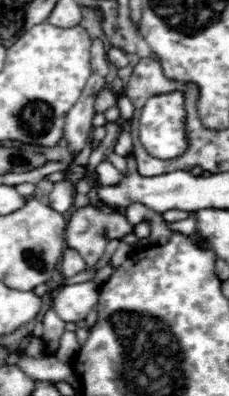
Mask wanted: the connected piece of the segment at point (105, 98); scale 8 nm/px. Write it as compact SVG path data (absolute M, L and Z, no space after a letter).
M104 88L102 94L98 94L98 98L96 98L96 102L94 102L94 110L100 112L100 114L104 114L104 112L106 112L108 108L112 108L112 106L116 106L116 96L114 96L108 88Z

